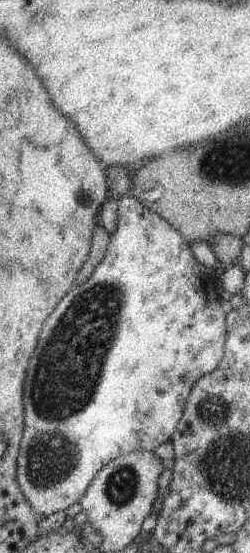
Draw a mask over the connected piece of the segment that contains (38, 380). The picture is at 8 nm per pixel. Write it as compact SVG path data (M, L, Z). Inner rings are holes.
M135 198L119 200L117 214L117 230L110 236L110 244L102 264L97 266L89 280L83 284L74 284L70 292L67 292L61 302L57 304L53 314L47 316L43 328L41 328L37 348L27 366L23 392L24 430L16 461L16 480L19 490L23 492L25 500L29 502L29 508L39 518L46 518L51 514L65 511L78 503L97 472L100 472L105 464L109 464L111 460L115 460L121 454L142 452L143 450L154 452L160 444L170 441L170 436L173 435L179 420L181 420L186 401L195 382L217 369L225 351L226 313L221 307L223 300L216 292L219 285L216 272L200 264L190 250L189 244L183 240L183 236L165 220L162 220L155 211L142 206Z

